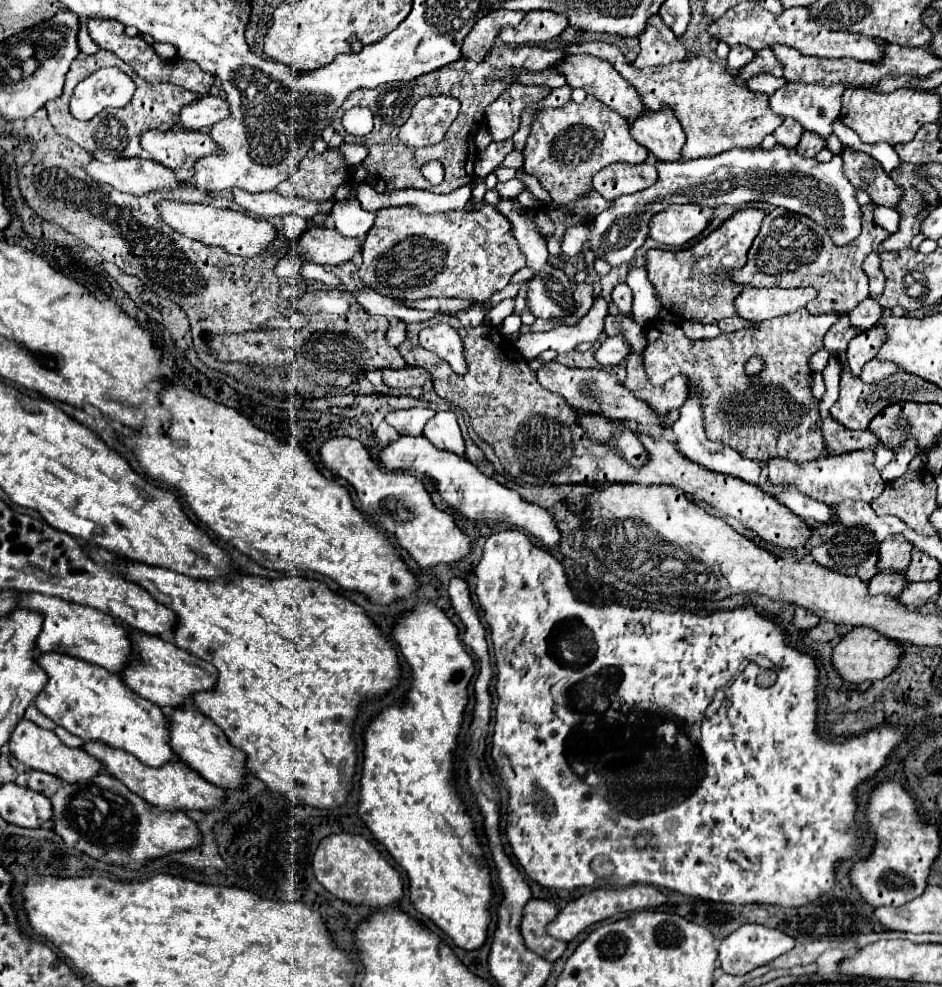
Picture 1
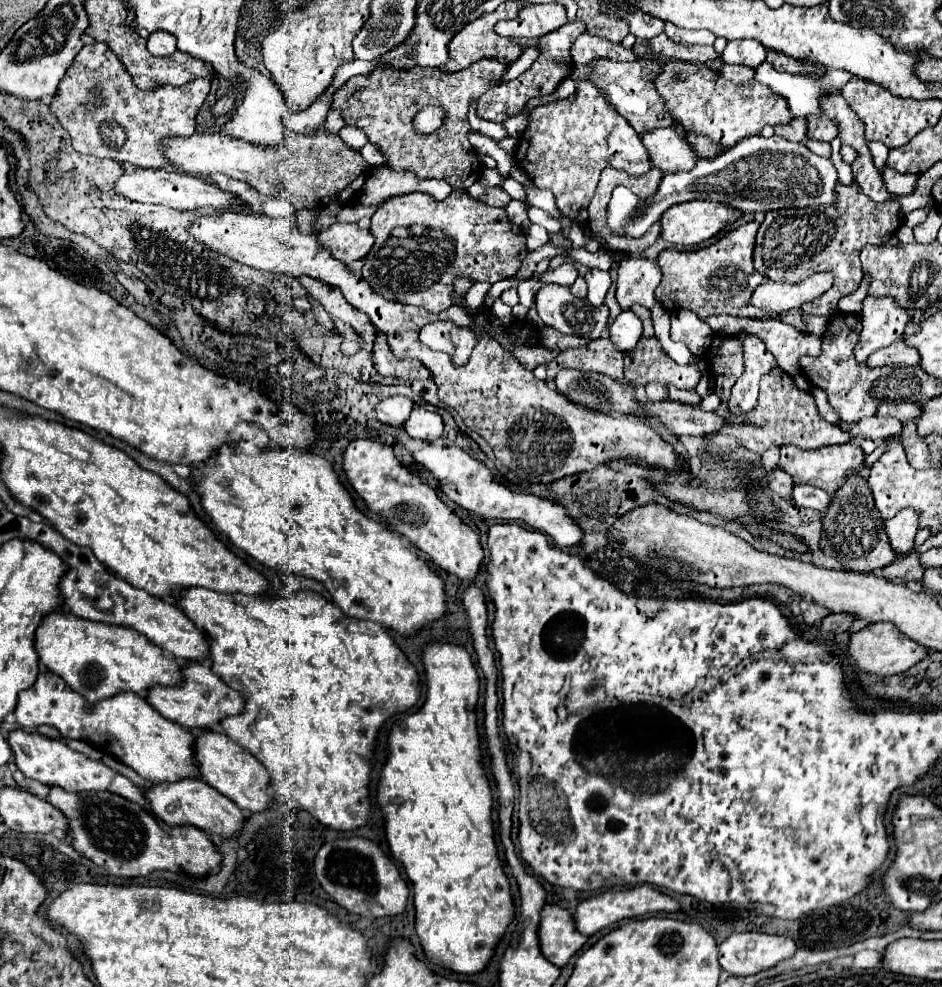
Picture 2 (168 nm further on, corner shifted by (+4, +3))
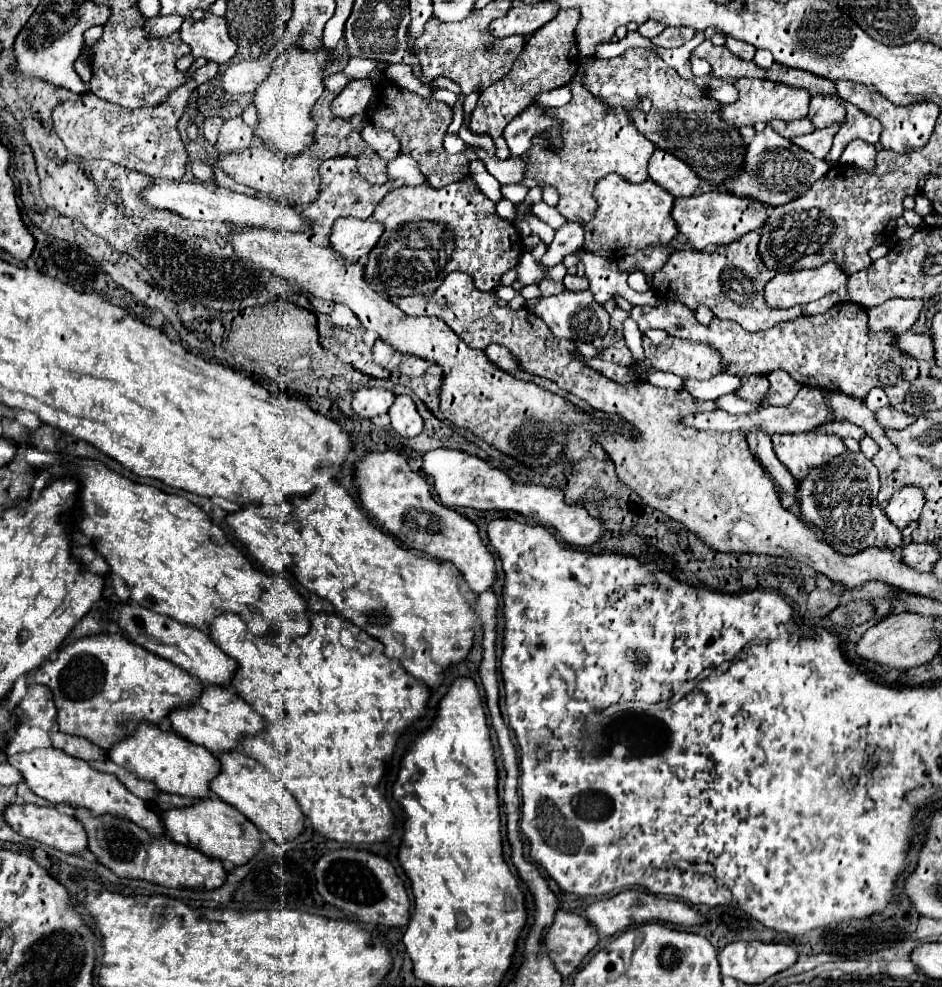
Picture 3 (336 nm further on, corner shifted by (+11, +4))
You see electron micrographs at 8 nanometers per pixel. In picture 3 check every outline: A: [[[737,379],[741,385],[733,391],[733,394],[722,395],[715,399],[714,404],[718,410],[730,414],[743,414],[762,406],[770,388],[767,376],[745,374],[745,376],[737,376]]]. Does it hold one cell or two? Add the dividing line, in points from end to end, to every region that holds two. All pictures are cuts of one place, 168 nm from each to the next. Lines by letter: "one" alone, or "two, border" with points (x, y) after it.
A: two, border (733, 394), (746, 400), (759, 405)

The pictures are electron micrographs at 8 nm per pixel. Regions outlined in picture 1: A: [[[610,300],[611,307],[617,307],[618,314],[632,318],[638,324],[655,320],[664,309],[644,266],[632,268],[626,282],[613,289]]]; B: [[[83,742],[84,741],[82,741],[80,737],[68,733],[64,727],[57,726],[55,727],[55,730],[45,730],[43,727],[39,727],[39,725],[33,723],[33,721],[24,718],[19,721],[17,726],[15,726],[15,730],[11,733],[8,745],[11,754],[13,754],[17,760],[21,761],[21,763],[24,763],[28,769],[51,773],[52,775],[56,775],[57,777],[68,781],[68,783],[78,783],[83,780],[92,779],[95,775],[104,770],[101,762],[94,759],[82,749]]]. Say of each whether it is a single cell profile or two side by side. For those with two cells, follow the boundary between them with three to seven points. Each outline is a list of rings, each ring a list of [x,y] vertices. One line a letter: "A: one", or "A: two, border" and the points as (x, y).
A: two, border (626, 282), (632, 294), (632, 317)
B: two, border (54, 730), (68, 746), (81, 748)

